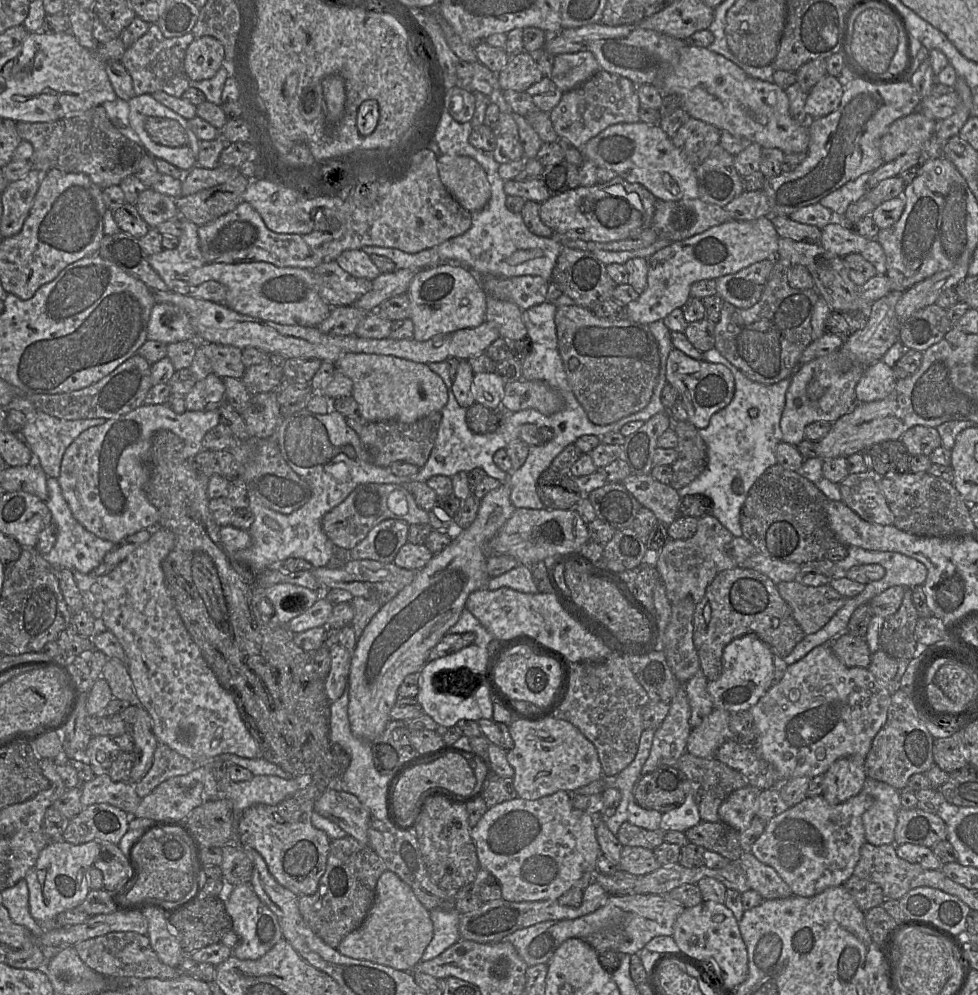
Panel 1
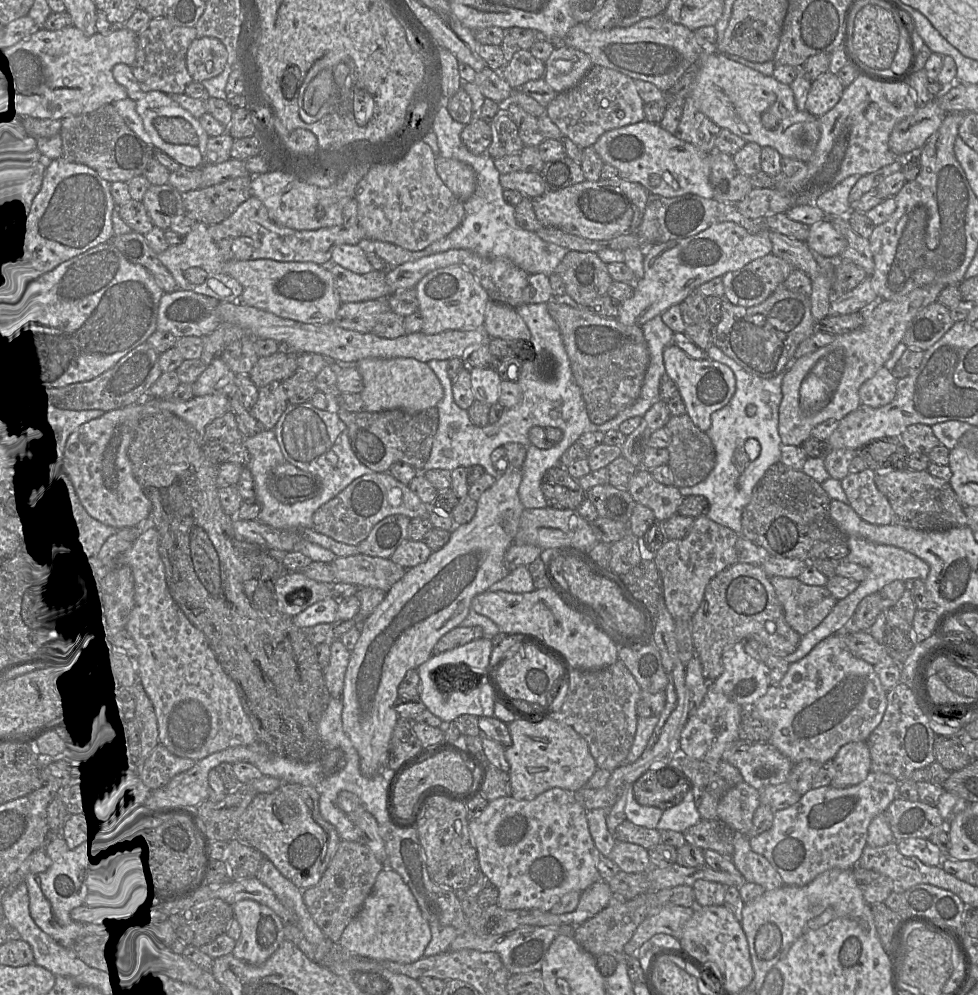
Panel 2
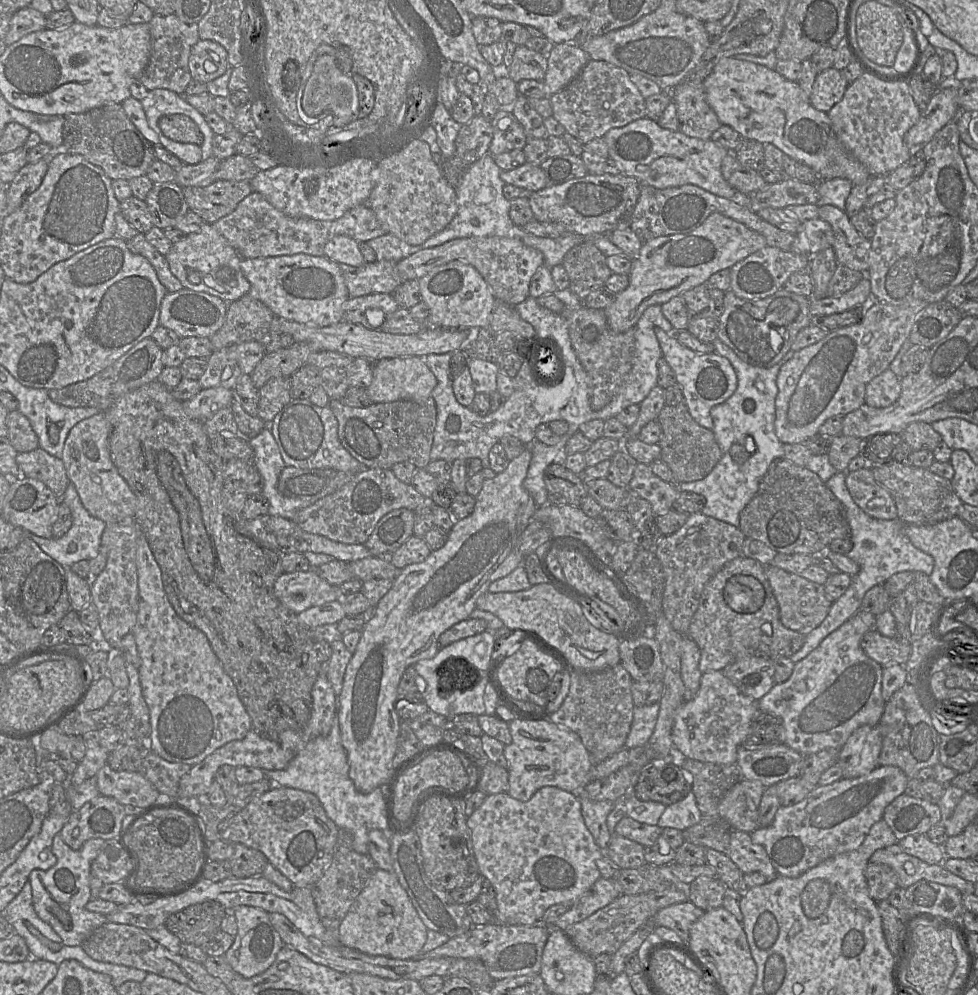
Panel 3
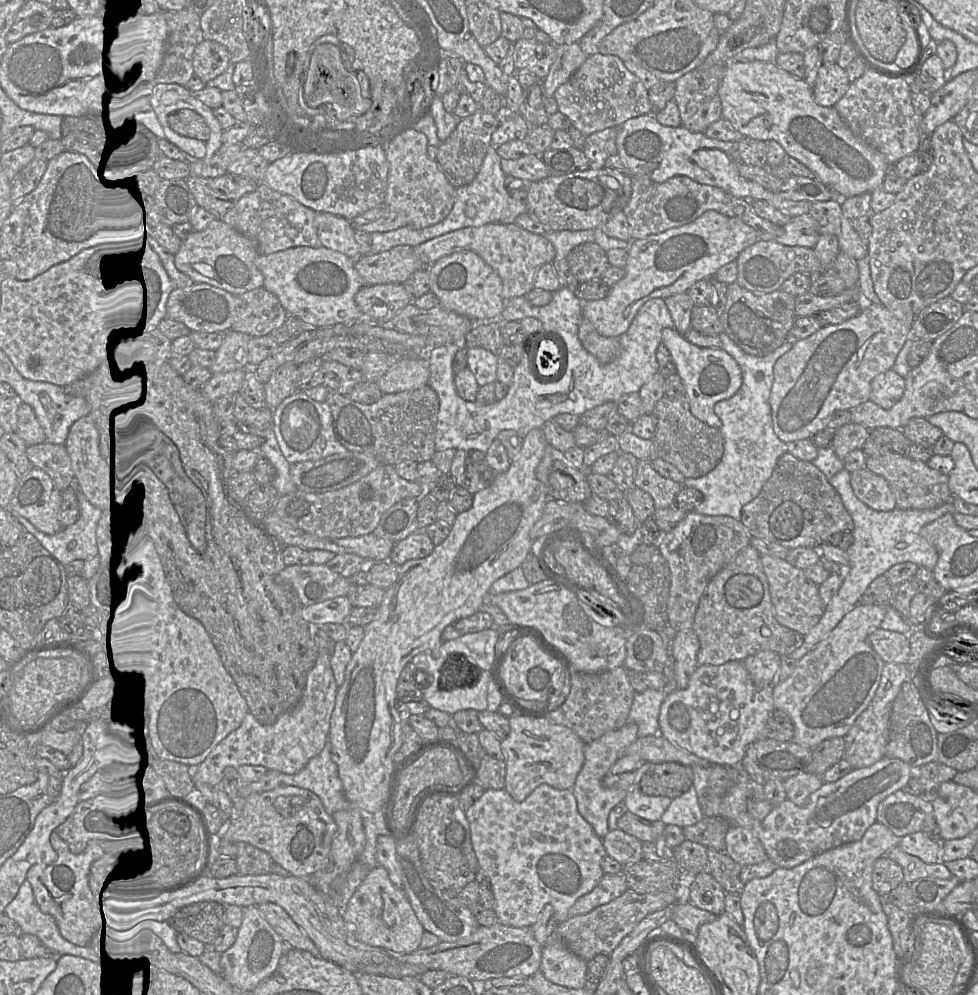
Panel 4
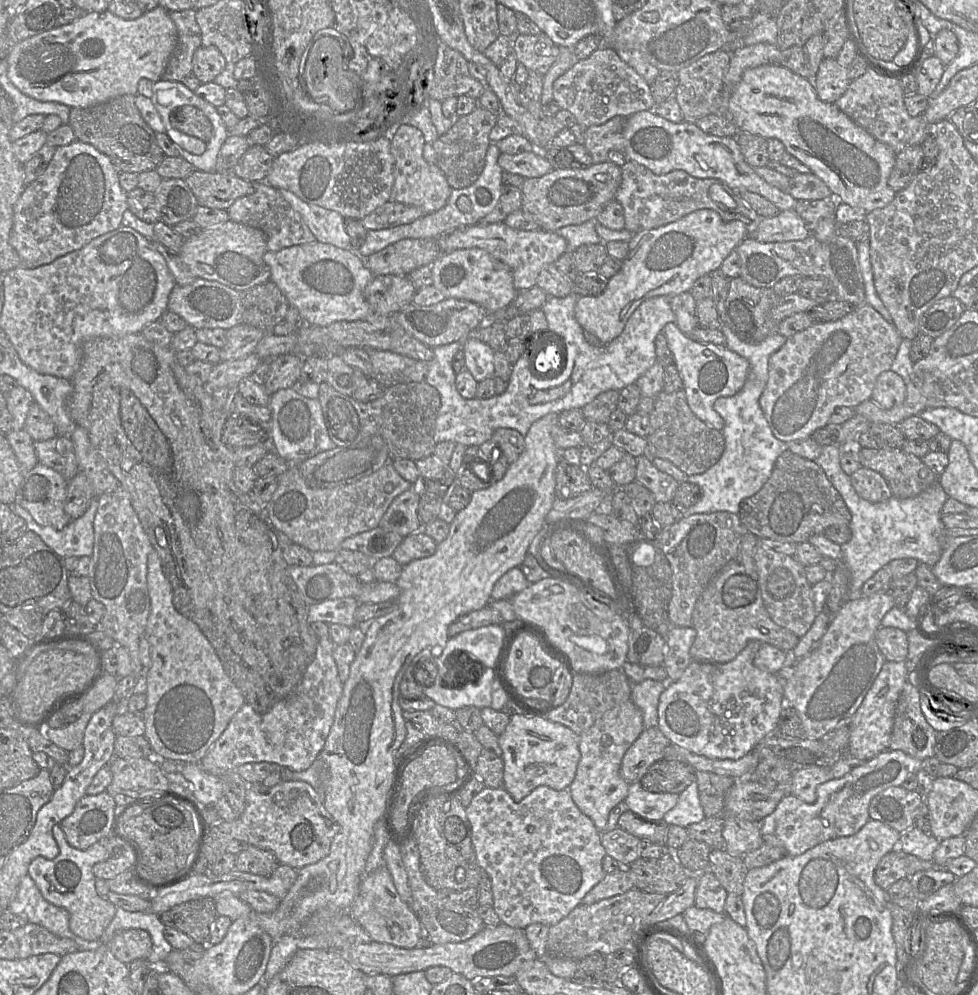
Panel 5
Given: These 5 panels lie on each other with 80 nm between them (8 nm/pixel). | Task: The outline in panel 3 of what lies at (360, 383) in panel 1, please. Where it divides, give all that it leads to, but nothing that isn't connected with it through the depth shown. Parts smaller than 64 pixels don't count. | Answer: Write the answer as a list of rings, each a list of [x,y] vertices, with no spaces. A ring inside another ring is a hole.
[[[418,356],[395,357],[376,361],[373,365],[373,379],[366,388],[372,403],[412,400],[424,402],[432,396],[437,379],[426,363]]]

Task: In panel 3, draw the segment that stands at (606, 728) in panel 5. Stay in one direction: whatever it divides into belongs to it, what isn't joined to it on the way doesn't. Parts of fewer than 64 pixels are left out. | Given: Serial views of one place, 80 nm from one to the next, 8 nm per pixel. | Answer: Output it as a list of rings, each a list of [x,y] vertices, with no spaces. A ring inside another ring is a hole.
[[[579,797],[584,822],[596,844],[604,851],[607,848],[611,833],[607,826],[607,817],[615,801],[595,801],[588,797]]]

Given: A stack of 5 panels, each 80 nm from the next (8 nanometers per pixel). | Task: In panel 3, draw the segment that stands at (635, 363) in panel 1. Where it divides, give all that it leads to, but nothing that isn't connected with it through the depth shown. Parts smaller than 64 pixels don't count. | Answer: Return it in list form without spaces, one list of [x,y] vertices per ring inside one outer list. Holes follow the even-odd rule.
[[[554,293],[535,299],[542,307],[562,315],[567,321],[573,349],[591,380],[591,408],[595,411],[603,409],[618,393],[632,369],[634,328],[626,332],[615,332],[610,328],[604,310],[584,306],[579,309],[568,309],[562,301],[555,297]]]

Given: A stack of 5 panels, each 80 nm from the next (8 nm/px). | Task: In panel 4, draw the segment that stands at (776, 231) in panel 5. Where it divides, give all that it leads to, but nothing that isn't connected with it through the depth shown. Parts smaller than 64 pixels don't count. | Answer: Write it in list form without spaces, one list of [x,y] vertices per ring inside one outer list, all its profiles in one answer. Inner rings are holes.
[[[808,213],[791,217],[783,226],[783,233],[775,239],[776,242],[787,246],[816,246],[820,236],[818,222]]]

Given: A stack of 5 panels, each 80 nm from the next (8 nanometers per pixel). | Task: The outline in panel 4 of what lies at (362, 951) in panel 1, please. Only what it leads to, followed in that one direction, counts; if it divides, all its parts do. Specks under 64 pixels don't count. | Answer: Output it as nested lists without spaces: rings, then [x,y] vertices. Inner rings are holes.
[[[379,865],[368,871],[343,909],[342,917],[359,941],[398,953],[419,949],[425,931],[403,889],[395,887],[387,871]]]

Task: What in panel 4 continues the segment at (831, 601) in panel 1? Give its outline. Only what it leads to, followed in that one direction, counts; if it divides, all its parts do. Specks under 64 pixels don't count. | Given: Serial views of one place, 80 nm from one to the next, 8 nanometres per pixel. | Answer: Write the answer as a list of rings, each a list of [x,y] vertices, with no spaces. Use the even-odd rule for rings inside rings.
[[[761,555],[760,560],[767,577],[776,620],[781,625],[806,635],[818,623],[826,607],[819,594],[819,585],[807,578],[802,569],[789,564],[786,559]]]

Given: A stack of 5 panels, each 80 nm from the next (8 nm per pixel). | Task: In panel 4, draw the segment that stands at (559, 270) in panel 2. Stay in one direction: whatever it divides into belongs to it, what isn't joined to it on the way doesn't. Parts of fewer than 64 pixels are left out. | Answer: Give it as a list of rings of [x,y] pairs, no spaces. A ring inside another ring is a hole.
[[[596,242],[579,244],[568,253],[566,259],[578,283],[601,278],[610,267],[607,252]]]

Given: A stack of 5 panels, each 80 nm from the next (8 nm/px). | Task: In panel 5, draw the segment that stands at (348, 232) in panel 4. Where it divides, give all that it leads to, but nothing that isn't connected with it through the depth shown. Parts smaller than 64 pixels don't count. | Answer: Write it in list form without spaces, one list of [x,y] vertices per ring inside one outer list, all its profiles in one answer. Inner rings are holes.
[[[278,189],[282,197],[298,212],[316,240],[344,250],[354,250],[346,232],[345,218],[336,211],[307,203],[294,193]]]

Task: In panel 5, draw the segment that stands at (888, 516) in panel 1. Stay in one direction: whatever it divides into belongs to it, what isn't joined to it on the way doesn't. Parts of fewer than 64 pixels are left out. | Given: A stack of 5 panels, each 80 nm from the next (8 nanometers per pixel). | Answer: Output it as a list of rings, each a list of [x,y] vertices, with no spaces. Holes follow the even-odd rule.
[[[861,466],[850,479],[857,494],[869,502],[883,502],[893,496],[886,479],[872,469]]]

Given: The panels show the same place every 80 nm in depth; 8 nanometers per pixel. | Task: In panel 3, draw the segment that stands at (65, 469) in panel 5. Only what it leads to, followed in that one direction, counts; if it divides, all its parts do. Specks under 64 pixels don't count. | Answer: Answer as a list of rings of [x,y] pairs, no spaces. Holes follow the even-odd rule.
[[[41,448],[20,453],[16,458],[21,475],[43,482],[62,502],[70,483],[61,458],[54,457]]]

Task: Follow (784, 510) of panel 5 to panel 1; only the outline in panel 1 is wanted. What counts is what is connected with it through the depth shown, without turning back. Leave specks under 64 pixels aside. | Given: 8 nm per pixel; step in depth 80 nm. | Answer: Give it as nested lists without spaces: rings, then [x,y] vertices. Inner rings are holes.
[[[780,464],[769,467],[752,486],[740,512],[743,537],[771,559],[808,565],[840,545],[828,518],[828,498],[816,484]]]

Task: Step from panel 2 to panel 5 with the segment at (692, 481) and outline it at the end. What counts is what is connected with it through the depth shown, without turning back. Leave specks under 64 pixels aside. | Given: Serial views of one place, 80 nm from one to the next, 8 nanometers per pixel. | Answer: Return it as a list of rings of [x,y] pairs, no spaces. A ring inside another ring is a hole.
[[[684,389],[667,393],[660,392],[649,414],[649,433],[646,436],[647,454],[651,458],[670,461],[688,476],[701,474],[716,464],[725,450],[722,431],[700,420],[690,409]]]

